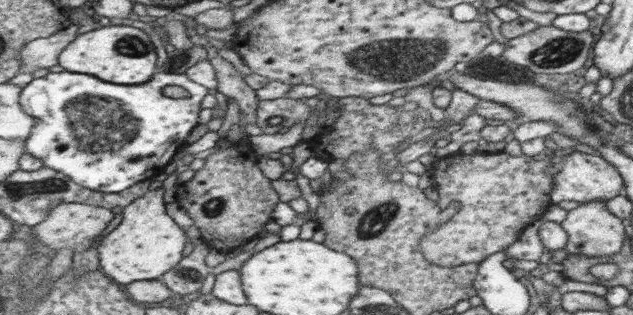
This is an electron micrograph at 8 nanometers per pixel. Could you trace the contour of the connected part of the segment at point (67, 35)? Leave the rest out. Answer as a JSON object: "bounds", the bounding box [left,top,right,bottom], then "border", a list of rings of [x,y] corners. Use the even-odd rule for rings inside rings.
{"bounds":[19,24,75,68],"border":[[[75,24],[68,26],[57,32],[55,35],[32,40],[30,44],[22,52],[19,59],[23,61],[22,66],[33,68],[60,68],[59,54],[64,52],[66,48],[75,40]]]}

